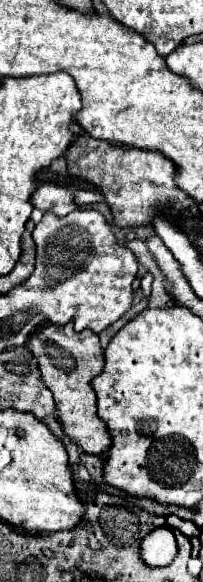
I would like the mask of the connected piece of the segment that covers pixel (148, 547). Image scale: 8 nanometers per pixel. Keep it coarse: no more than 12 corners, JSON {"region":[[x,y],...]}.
{"region":[[167,526],[141,540],[147,566],[169,566],[177,542]]}

